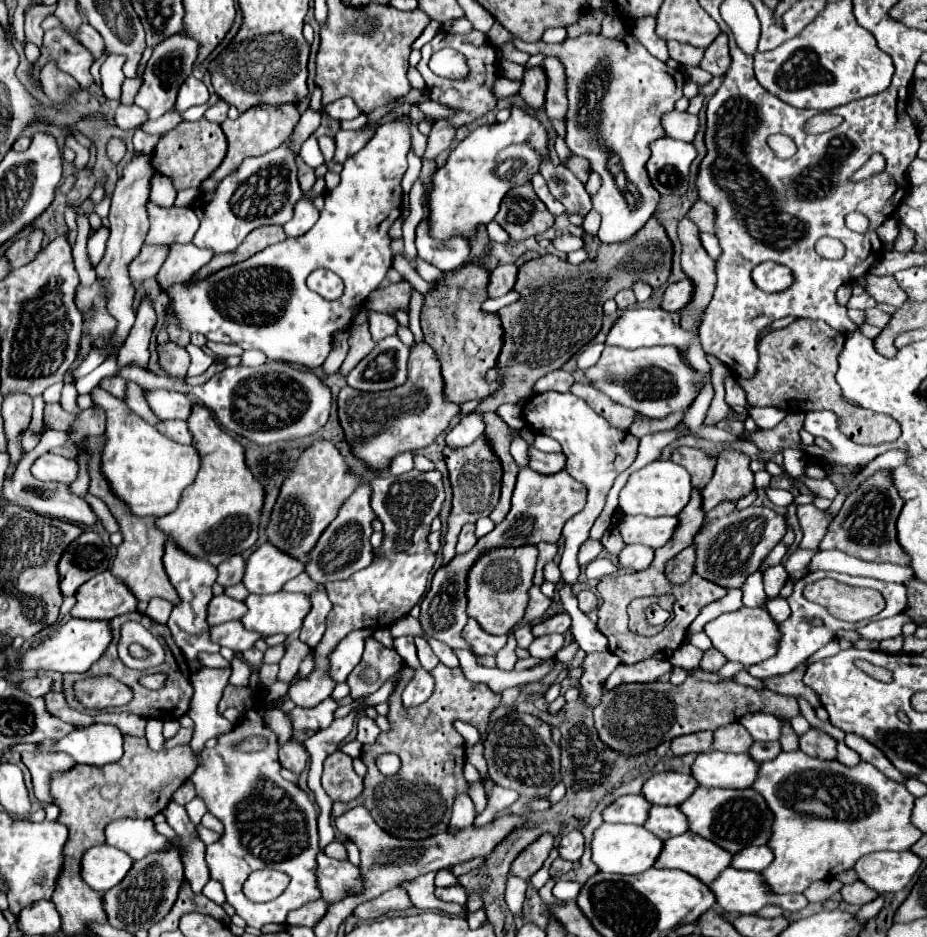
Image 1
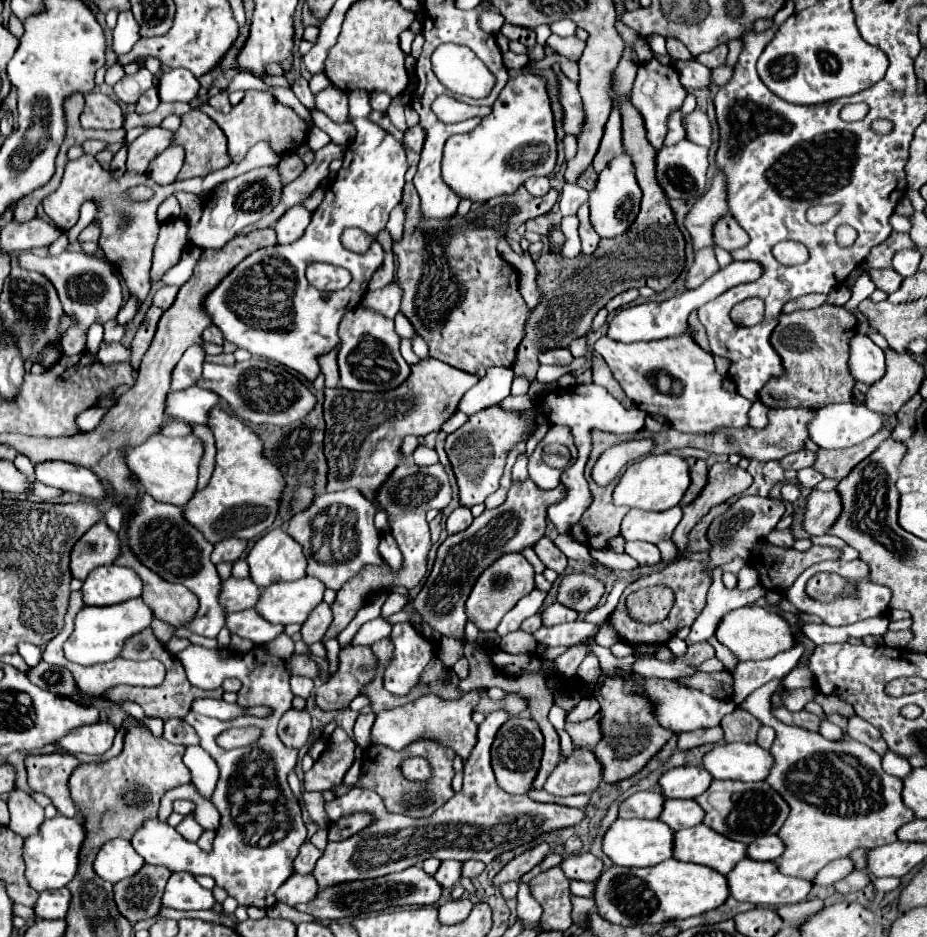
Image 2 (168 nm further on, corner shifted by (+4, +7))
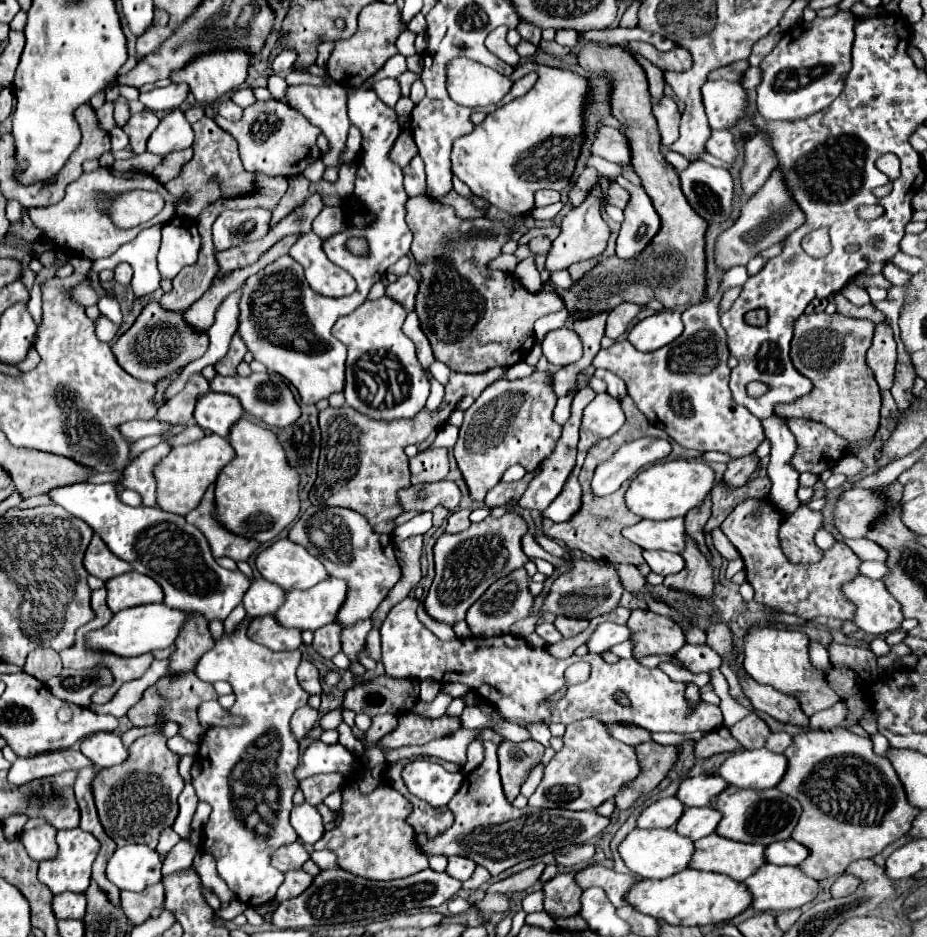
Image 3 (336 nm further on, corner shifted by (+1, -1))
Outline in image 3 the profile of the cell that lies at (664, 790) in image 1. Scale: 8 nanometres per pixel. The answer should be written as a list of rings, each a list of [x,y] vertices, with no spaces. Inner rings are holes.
[[[699,774],[695,778],[687,778],[679,784],[677,798],[689,802],[689,806],[707,806],[711,798],[727,788],[727,782],[719,774]]]

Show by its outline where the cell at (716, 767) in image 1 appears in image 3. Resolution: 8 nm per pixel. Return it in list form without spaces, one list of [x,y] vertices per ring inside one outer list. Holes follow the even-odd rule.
[[[737,750],[719,768],[719,776],[737,788],[775,788],[787,770],[783,754],[759,750]]]

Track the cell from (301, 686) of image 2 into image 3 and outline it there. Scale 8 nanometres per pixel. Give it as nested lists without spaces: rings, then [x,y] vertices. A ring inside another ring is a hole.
[[[311,658],[301,660],[301,664],[297,668],[297,678],[299,678],[299,686],[307,694],[321,694],[321,680],[319,680],[321,674]]]

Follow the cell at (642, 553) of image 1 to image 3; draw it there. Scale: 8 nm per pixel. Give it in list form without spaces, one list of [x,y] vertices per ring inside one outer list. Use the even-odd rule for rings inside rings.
[[[643,550],[643,560],[651,568],[651,572],[669,576],[683,568],[683,558],[679,554],[661,552],[661,550]]]

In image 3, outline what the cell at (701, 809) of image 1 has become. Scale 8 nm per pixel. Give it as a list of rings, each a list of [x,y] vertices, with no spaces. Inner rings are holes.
[[[727,786],[727,790],[711,800],[711,808],[717,808],[723,814],[723,820],[717,826],[719,836],[763,846],[777,840],[787,840],[801,816],[801,804],[795,798],[779,792],[777,788],[741,790],[735,786]]]

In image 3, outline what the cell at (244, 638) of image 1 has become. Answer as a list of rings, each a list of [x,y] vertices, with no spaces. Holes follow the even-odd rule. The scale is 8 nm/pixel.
[[[273,616],[253,618],[249,622],[247,636],[271,650],[295,650],[301,646],[301,632],[297,628],[283,628]]]

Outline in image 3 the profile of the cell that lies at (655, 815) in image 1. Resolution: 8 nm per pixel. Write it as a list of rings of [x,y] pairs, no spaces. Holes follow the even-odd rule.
[[[703,806],[703,808],[685,808],[683,816],[675,824],[675,830],[691,840],[699,840],[707,834],[713,834],[721,816],[717,810]]]

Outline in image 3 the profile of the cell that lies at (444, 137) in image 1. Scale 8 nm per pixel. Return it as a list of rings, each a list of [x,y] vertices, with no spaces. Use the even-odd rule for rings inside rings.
[[[401,132],[395,146],[393,146],[393,150],[391,150],[391,160],[399,162],[399,166],[405,168],[415,154],[417,154],[417,148],[415,148],[413,136],[409,132]]]

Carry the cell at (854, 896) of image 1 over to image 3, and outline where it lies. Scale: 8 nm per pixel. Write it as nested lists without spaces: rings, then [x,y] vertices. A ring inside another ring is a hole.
[[[839,876],[837,882],[831,886],[831,894],[833,894],[833,898],[849,896],[855,892],[857,886],[859,886],[859,880],[855,876]]]

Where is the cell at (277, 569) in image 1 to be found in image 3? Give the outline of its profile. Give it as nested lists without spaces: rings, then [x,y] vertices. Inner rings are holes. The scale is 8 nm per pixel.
[[[279,538],[261,550],[255,566],[265,580],[281,586],[285,592],[307,590],[327,578],[323,564],[289,538]]]

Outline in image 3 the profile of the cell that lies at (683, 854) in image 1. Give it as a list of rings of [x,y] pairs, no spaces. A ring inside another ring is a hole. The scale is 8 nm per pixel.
[[[709,834],[695,842],[695,852],[689,868],[727,874],[733,880],[743,882],[759,866],[765,864],[763,850],[765,846],[761,844],[743,844],[721,838],[719,834]]]

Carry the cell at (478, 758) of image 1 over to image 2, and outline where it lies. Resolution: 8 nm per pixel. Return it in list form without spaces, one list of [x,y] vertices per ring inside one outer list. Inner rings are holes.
[[[502,710],[486,716],[486,720],[478,726],[478,742],[464,766],[462,790],[456,792],[442,808],[438,808],[428,818],[390,814],[386,812],[380,796],[368,788],[352,788],[344,796],[336,796],[334,800],[326,802],[324,808],[330,820],[338,820],[346,814],[356,814],[356,812],[372,812],[376,820],[356,836],[342,842],[330,842],[326,846],[312,872],[320,888],[330,884],[350,882],[350,880],[378,878],[392,872],[402,872],[408,866],[422,864],[426,858],[432,856],[438,860],[454,858],[462,862],[474,858],[484,864],[490,864],[502,852],[528,844],[546,832],[570,828],[582,822],[586,818],[584,810],[568,808],[562,804],[534,802],[526,794],[524,796],[508,794],[496,784],[490,766],[490,746],[494,742],[498,728],[508,718],[510,718],[508,712]]]

